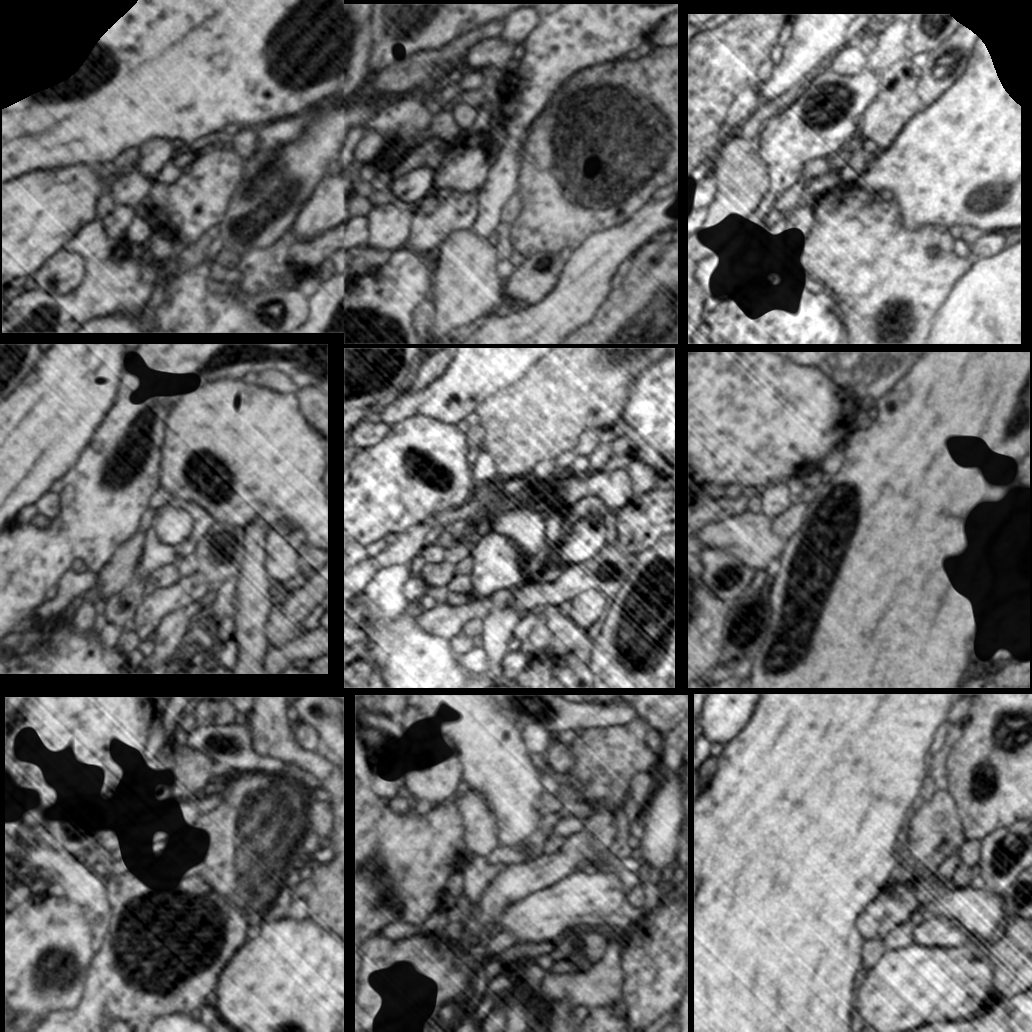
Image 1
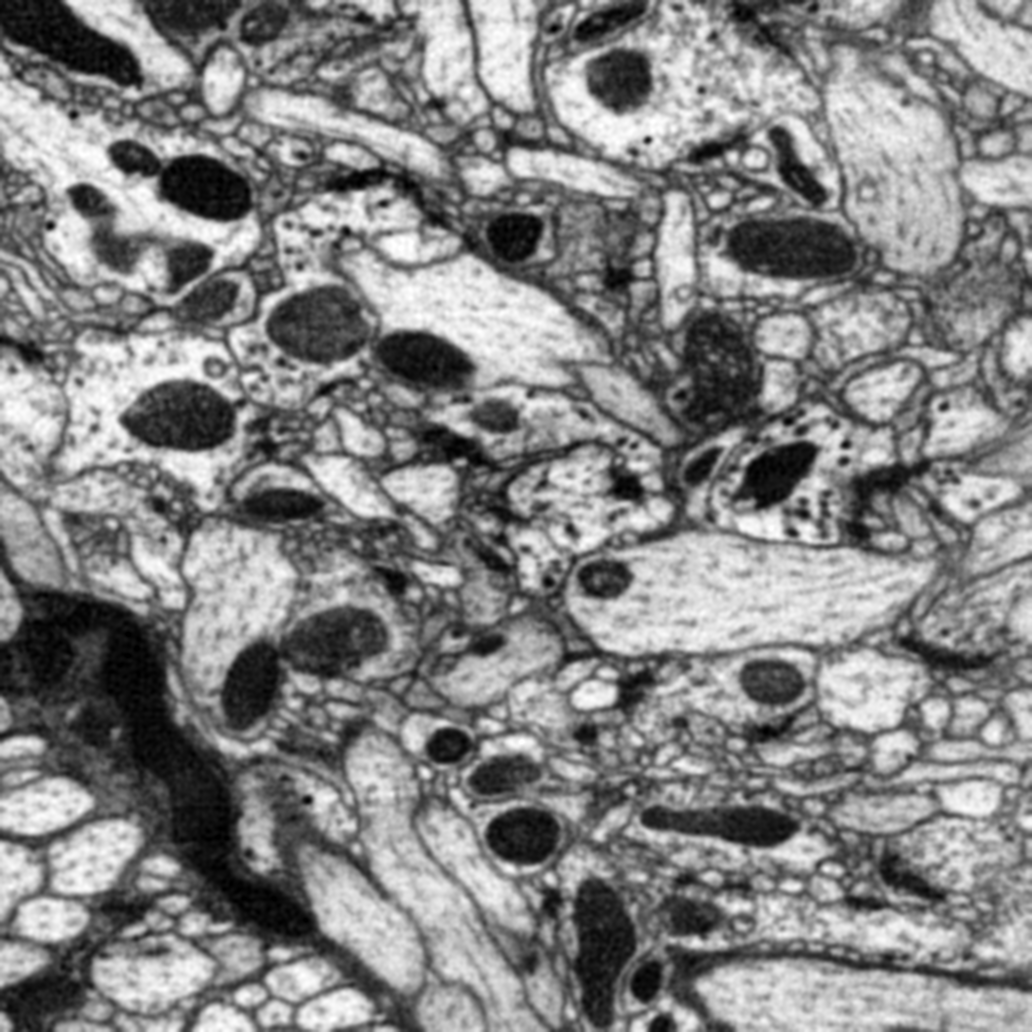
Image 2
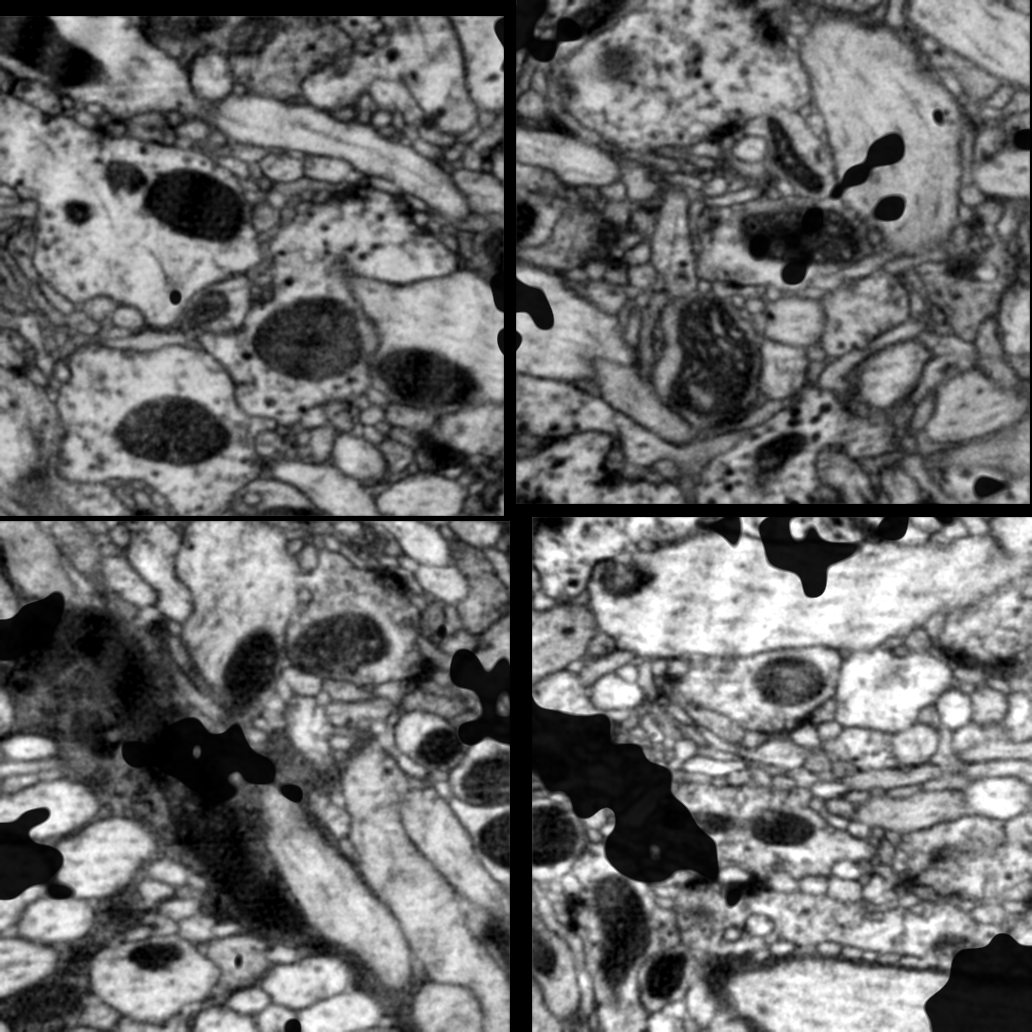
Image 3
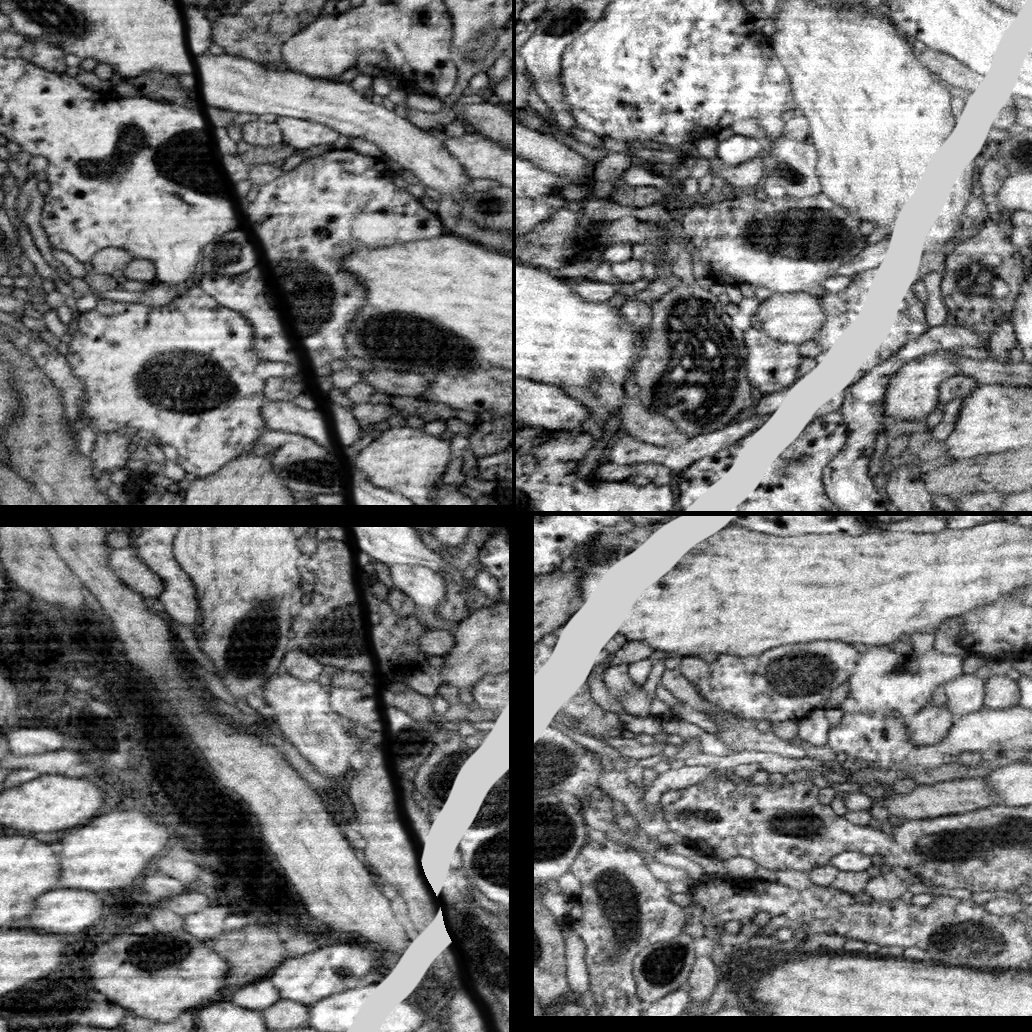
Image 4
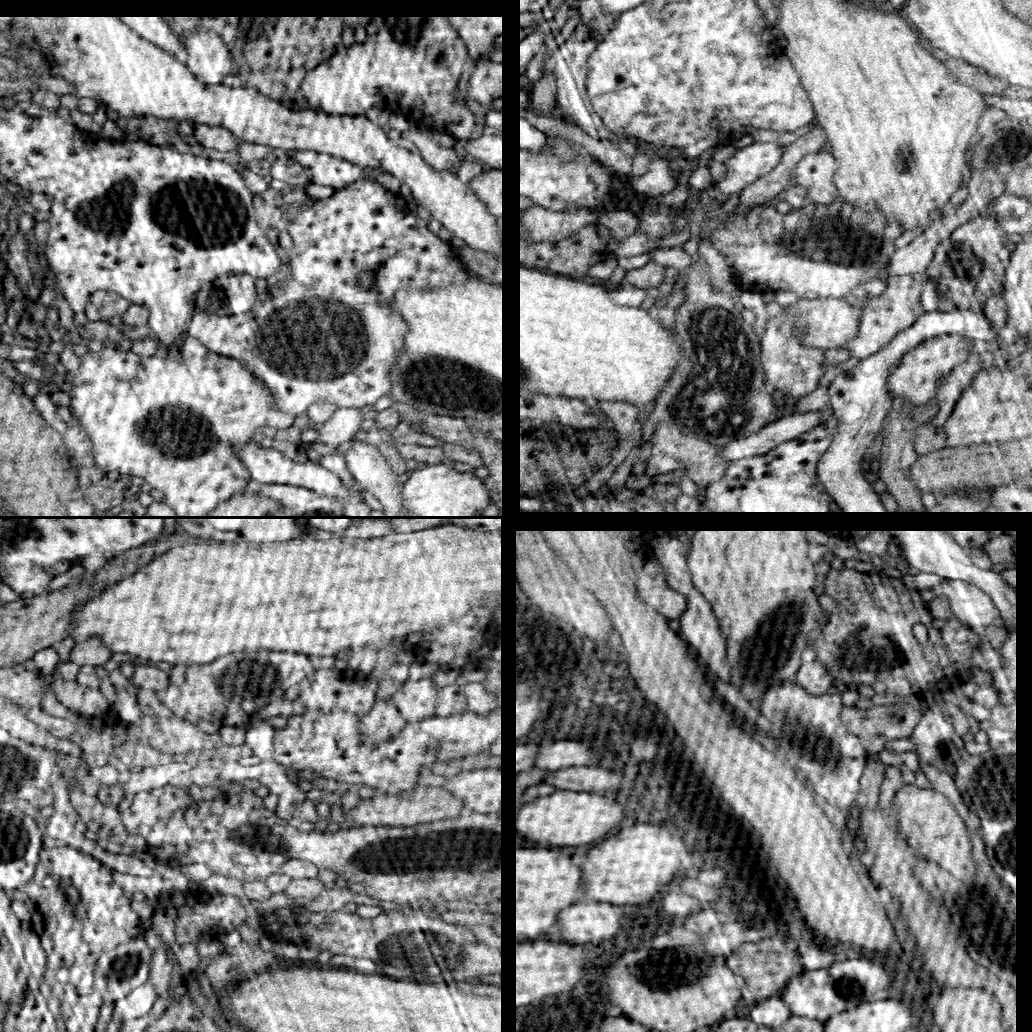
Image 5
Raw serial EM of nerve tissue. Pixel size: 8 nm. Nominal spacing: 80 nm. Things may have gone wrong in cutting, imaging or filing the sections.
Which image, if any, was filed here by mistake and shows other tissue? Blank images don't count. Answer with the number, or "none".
1

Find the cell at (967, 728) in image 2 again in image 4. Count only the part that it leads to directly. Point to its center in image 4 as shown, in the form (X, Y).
(1001, 691)

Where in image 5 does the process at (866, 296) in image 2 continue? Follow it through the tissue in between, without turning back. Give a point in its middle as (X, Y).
(883, 317)

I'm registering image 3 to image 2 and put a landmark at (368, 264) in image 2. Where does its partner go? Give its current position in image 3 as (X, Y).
(356, 280)

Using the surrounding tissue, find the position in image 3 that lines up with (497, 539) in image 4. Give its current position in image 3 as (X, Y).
(549, 539)

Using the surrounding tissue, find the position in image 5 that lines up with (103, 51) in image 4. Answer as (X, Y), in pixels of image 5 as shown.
(97, 93)

